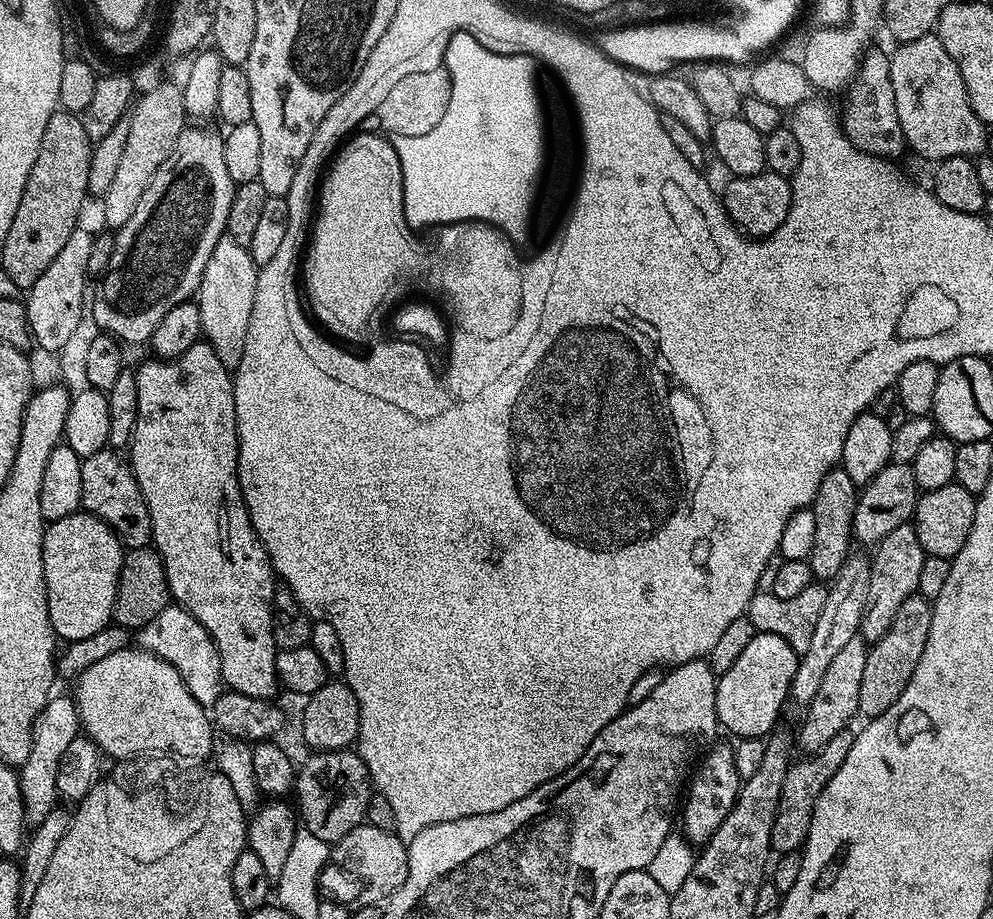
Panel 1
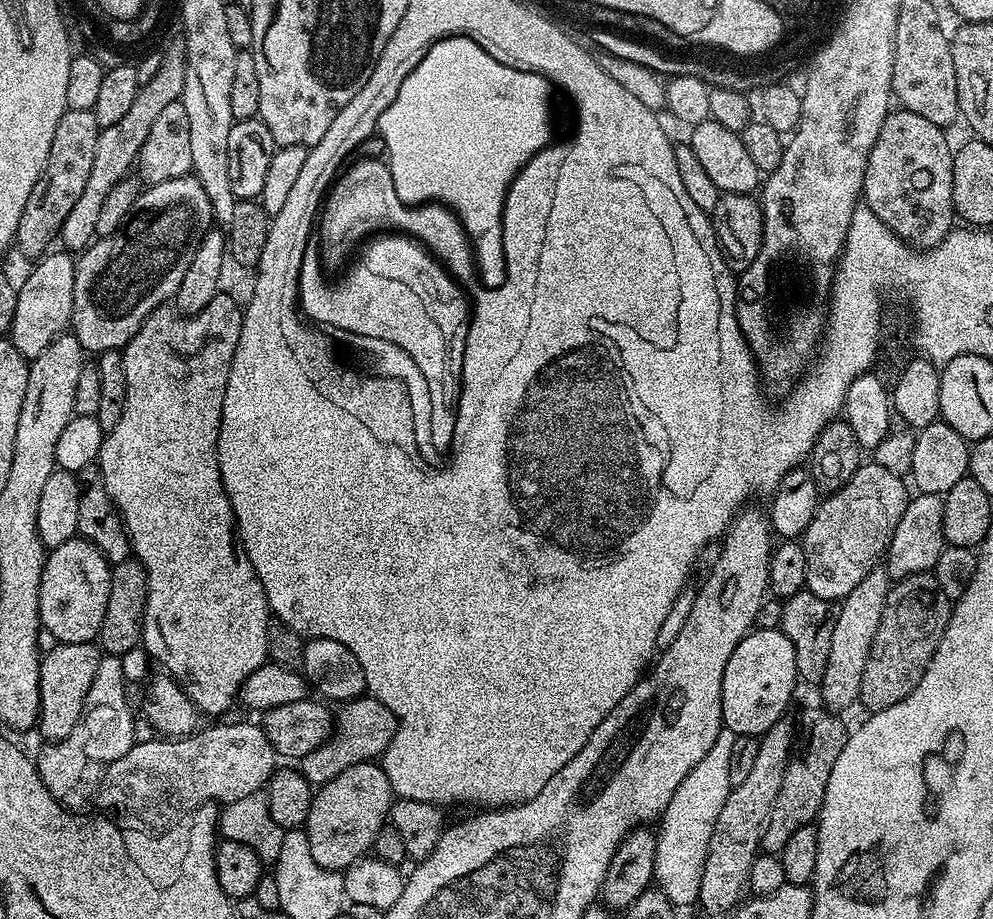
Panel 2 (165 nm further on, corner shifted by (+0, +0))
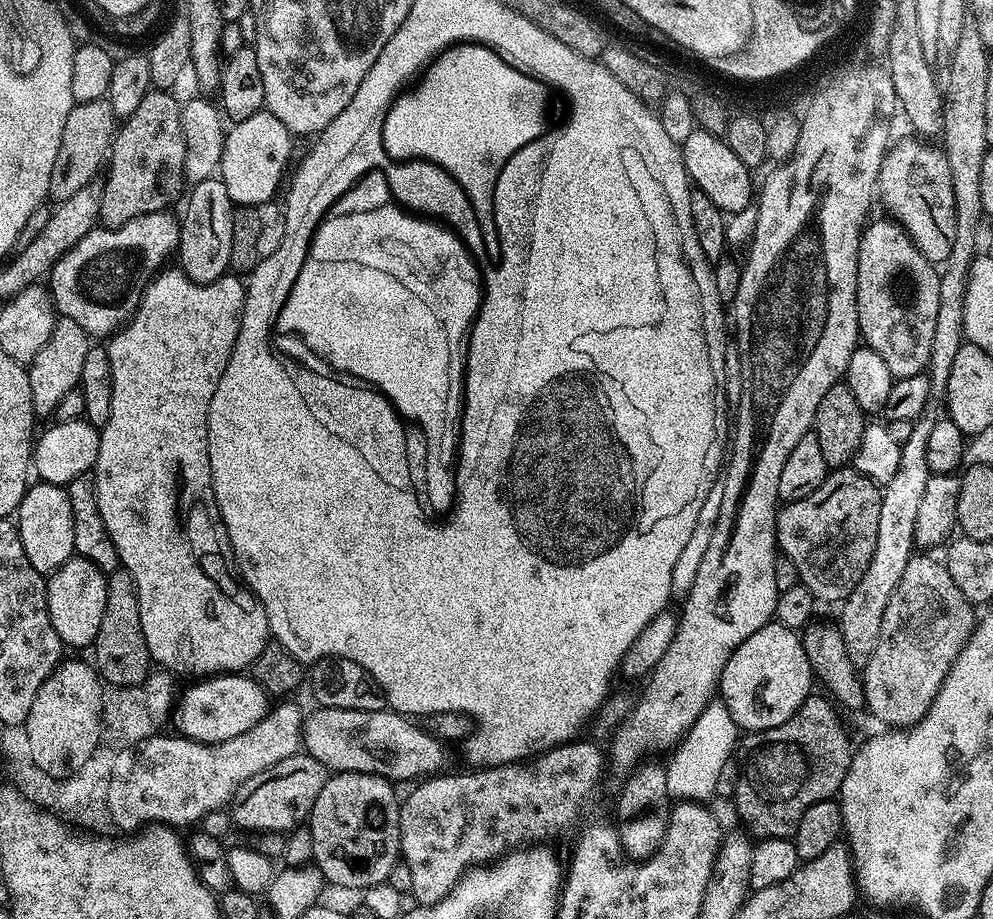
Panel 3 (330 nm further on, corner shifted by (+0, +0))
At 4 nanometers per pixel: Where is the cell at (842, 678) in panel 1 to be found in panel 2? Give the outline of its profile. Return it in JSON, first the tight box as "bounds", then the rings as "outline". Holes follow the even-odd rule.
{"bounds":[818,570,890,710],"outline":[[[873,570],[846,594],[844,600],[839,601],[834,622],[834,635],[830,638],[830,658],[826,662],[826,674],[820,679],[818,691],[825,705],[832,710],[841,710],[854,705],[860,699],[862,674],[866,670],[866,658],[870,658],[870,646],[874,642],[874,634],[878,634],[878,622],[882,622],[882,606],[886,606],[886,594],[890,587],[890,577],[887,571]]]}

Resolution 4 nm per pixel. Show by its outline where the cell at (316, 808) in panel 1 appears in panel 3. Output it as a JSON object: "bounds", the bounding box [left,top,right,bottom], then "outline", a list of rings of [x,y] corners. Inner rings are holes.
{"bounds":[306,772,400,888],"outline":[[[372,772],[329,775],[312,807],[306,827],[312,831],[315,867],[329,884],[373,888],[387,881],[400,855],[400,805],[393,781]]]}

